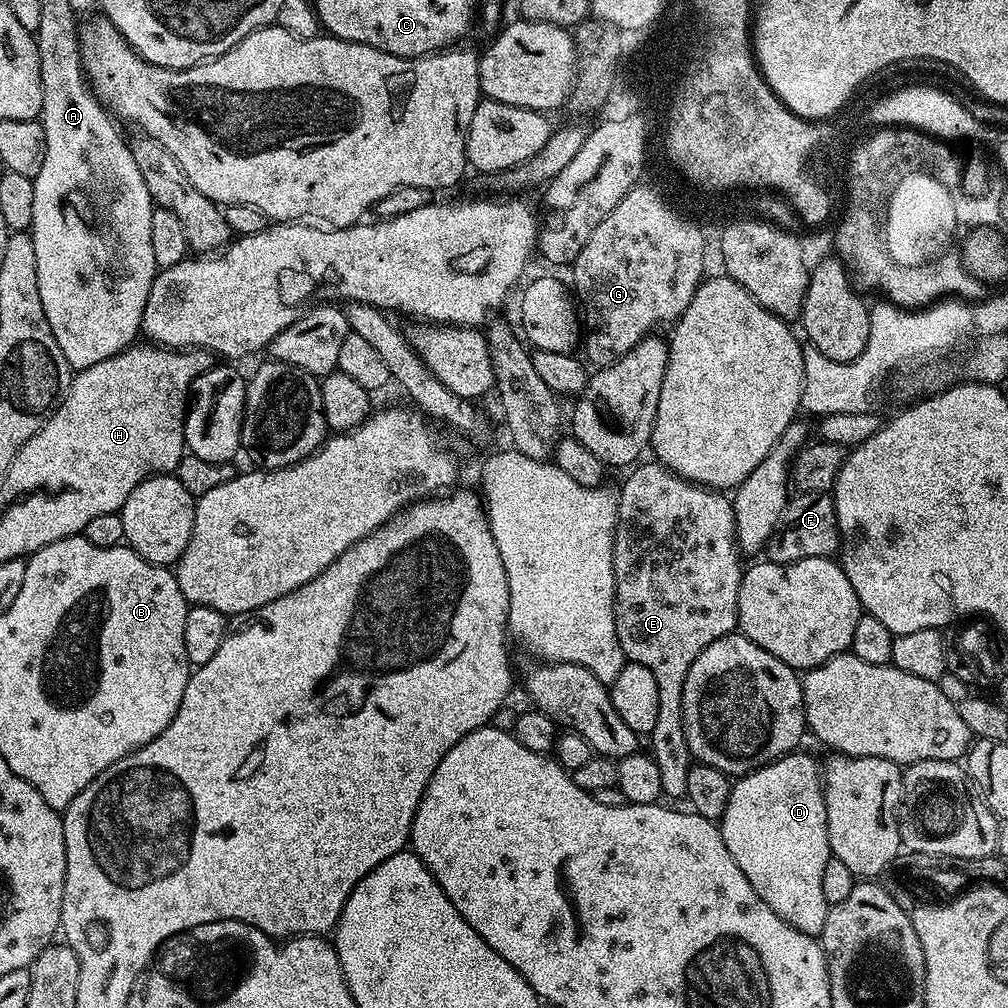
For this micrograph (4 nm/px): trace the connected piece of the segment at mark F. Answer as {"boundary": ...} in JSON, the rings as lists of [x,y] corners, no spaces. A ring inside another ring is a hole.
{"boundary":[[[801,492],[793,495],[782,510],[782,518],[778,518],[768,539],[766,556],[774,564],[791,564],[793,560],[819,556],[832,558],[839,550],[840,531],[831,495],[828,492]]]}

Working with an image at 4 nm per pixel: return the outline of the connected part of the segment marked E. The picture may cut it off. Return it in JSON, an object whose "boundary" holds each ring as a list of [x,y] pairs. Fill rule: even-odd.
{"boundary":[[[650,460],[650,463],[644,463],[639,463],[627,473],[629,476],[617,493],[619,514],[616,522],[615,542],[612,544],[614,582],[616,583],[616,633],[618,634],[620,648],[624,651],[625,661],[646,666],[646,670],[650,670],[650,674],[654,674],[654,682],[658,685],[658,719],[655,720],[654,730],[650,733],[650,740],[652,740],[650,754],[658,762],[658,770],[662,770],[664,796],[684,798],[687,797],[686,774],[690,774],[694,761],[690,746],[686,742],[686,730],[682,718],[682,686],[686,682],[686,674],[690,670],[694,658],[698,658],[698,654],[702,654],[702,650],[706,650],[706,646],[710,646],[710,642],[714,642],[723,636],[731,636],[737,631],[738,590],[744,577],[744,568],[742,563],[740,564],[742,553],[739,544],[736,542],[736,523],[734,522],[731,499],[721,491],[709,489],[703,485],[693,484],[690,480],[682,479],[659,461]]]}

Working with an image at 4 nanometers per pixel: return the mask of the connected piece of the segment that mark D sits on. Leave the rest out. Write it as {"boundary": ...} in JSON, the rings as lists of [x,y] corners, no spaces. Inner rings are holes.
{"boundary":[[[804,751],[787,752],[766,766],[739,777],[732,785],[730,802],[726,802],[724,818],[719,821],[718,827],[726,842],[726,850],[730,850],[734,862],[738,862],[742,874],[746,874],[746,882],[754,886],[758,898],[762,898],[762,902],[766,902],[778,918],[790,922],[790,926],[799,932],[819,937],[826,926],[830,907],[826,894],[822,894],[822,870],[826,870],[826,862],[833,859],[833,855],[826,830],[822,764]]]}

